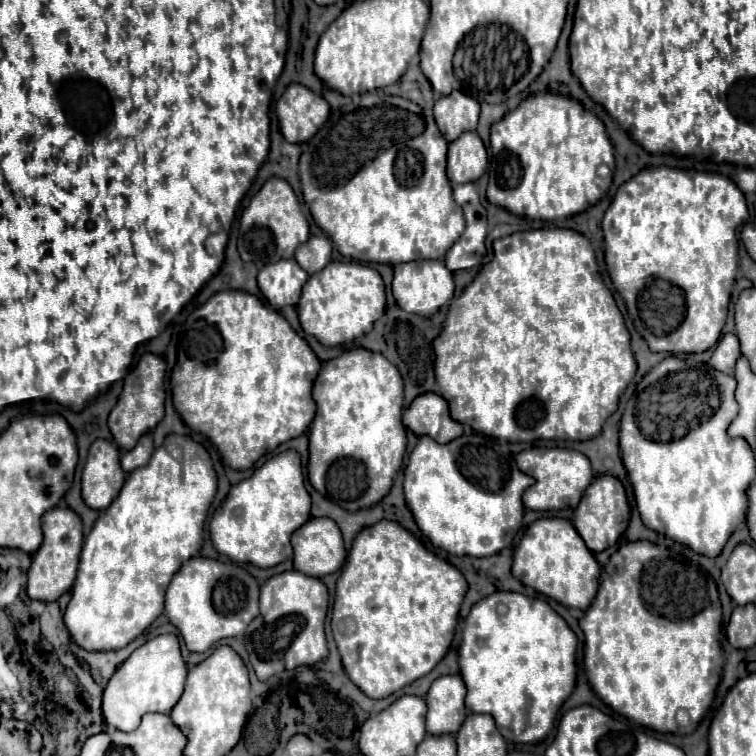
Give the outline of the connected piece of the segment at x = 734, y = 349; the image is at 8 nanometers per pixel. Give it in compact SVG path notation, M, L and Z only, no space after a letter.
M725 334L719 344L715 346L713 350L713 356L709 360L709 364L715 368L715 370L721 370L725 374L733 374L733 366L737 362L737 358L741 356L741 350L739 350L739 340L735 334Z

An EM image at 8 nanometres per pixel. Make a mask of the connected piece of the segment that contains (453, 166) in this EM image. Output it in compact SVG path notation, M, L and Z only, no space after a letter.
M465 132L449 144L447 178L451 184L475 182L487 168L487 150L477 132Z

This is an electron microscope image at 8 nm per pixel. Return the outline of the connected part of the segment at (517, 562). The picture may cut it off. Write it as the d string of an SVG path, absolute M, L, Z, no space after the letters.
M539 518L523 534L513 556L513 574L533 590L569 608L587 608L599 588L601 566L565 518Z

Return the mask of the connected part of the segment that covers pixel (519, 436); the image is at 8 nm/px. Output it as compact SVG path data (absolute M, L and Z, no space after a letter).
M539 228L527 232L515 232L493 242L493 260L487 262L475 280L463 290L459 298L451 300L441 334L433 340L435 350L435 380L439 394L447 400L451 416L471 426L473 430L503 438L509 442L533 442L533 440L589 440L601 432L603 422L617 410L619 396L635 376L635 358L629 346L629 332L623 322L613 294L603 284L595 252L591 242L577 230L569 228Z

